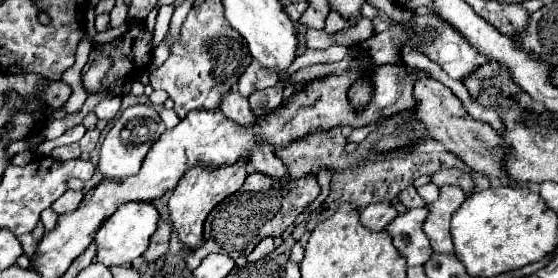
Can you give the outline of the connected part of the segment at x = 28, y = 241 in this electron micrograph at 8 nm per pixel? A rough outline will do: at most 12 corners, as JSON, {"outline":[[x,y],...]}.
{"outline":[[40,222],[32,232],[18,236],[28,258],[34,256],[36,246],[44,234]]}

